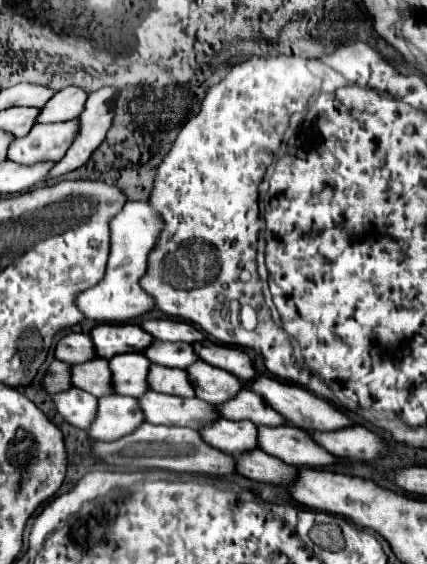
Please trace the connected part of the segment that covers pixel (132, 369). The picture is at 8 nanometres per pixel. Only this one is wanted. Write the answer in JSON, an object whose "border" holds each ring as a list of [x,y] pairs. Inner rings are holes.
{"border":[[[140,352],[138,354],[118,354],[108,360],[110,372],[112,372],[112,390],[116,394],[128,394],[128,396],[142,396],[144,390],[148,390],[146,374],[150,360],[146,360]]]}

